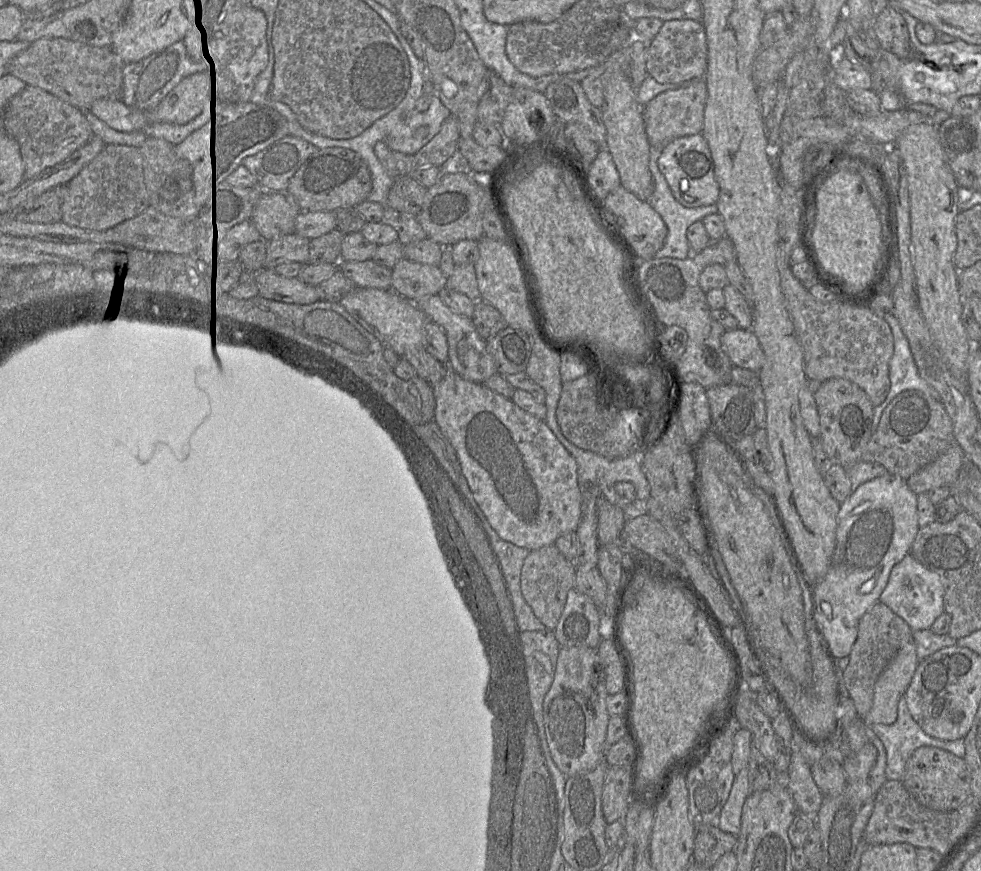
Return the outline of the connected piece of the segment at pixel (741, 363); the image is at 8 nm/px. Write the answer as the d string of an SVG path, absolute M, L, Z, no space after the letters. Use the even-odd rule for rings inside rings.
M727 329L721 336L721 346L733 366L758 372L764 364L764 353L751 329Z

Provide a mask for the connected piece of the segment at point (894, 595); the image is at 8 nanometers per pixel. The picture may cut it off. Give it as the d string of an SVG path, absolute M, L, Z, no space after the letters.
M908 553L890 572L879 602L901 617L912 631L930 629L944 610L944 587L940 577Z

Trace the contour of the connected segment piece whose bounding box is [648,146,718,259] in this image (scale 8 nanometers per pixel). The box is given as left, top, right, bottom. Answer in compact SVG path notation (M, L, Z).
M650 146L649 169L653 177L655 188L652 196L648 199L648 202L654 208L654 210L661 216L667 226L667 236L664 245L656 253L655 258L669 257L677 259L686 259L687 257L692 255L692 251L690 249L689 242L687 239L688 227L695 221L702 220L705 216L709 214L718 213L718 208L716 203L693 208L685 207L681 203L679 203L674 197L665 177L663 176L658 167L658 159L661 155L661 152L662 149L653 149Z

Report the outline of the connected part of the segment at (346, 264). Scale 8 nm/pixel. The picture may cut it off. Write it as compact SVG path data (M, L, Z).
M340 261L339 269L360 288L392 289L392 268L366 261Z

